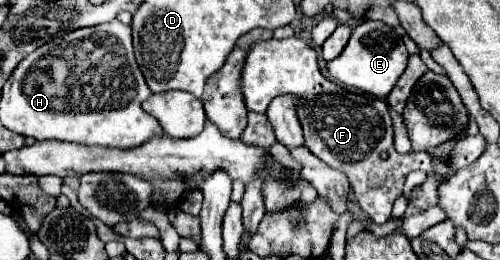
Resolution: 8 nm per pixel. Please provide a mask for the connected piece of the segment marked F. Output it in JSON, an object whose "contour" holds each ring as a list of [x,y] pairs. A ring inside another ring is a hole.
{"contour":[[[298,37],[254,43],[244,59],[240,87],[248,111],[256,113],[266,113],[266,107],[276,95],[296,93],[300,97],[298,117],[302,121],[306,147],[310,147],[326,165],[346,173],[360,209],[374,223],[390,219],[394,199],[402,195],[404,179],[410,171],[422,169],[434,173],[434,159],[430,153],[412,151],[402,155],[394,149],[386,101],[348,91],[342,85],[324,79],[316,63],[316,51]]]}

